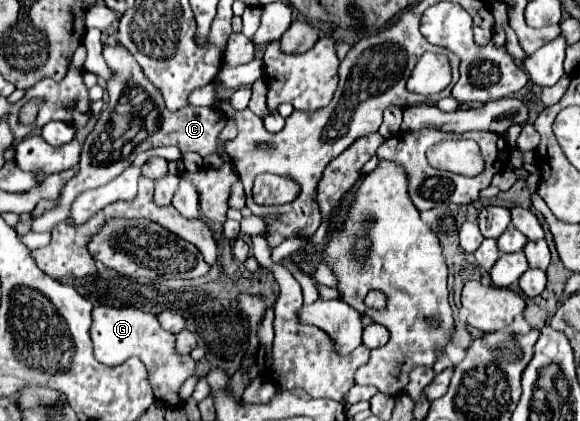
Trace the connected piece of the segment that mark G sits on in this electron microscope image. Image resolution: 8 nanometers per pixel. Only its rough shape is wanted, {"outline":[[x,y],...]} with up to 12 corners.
{"outline":[[93,308],[93,354],[105,366],[139,356],[155,398],[179,404],[191,356],[155,314]]}

